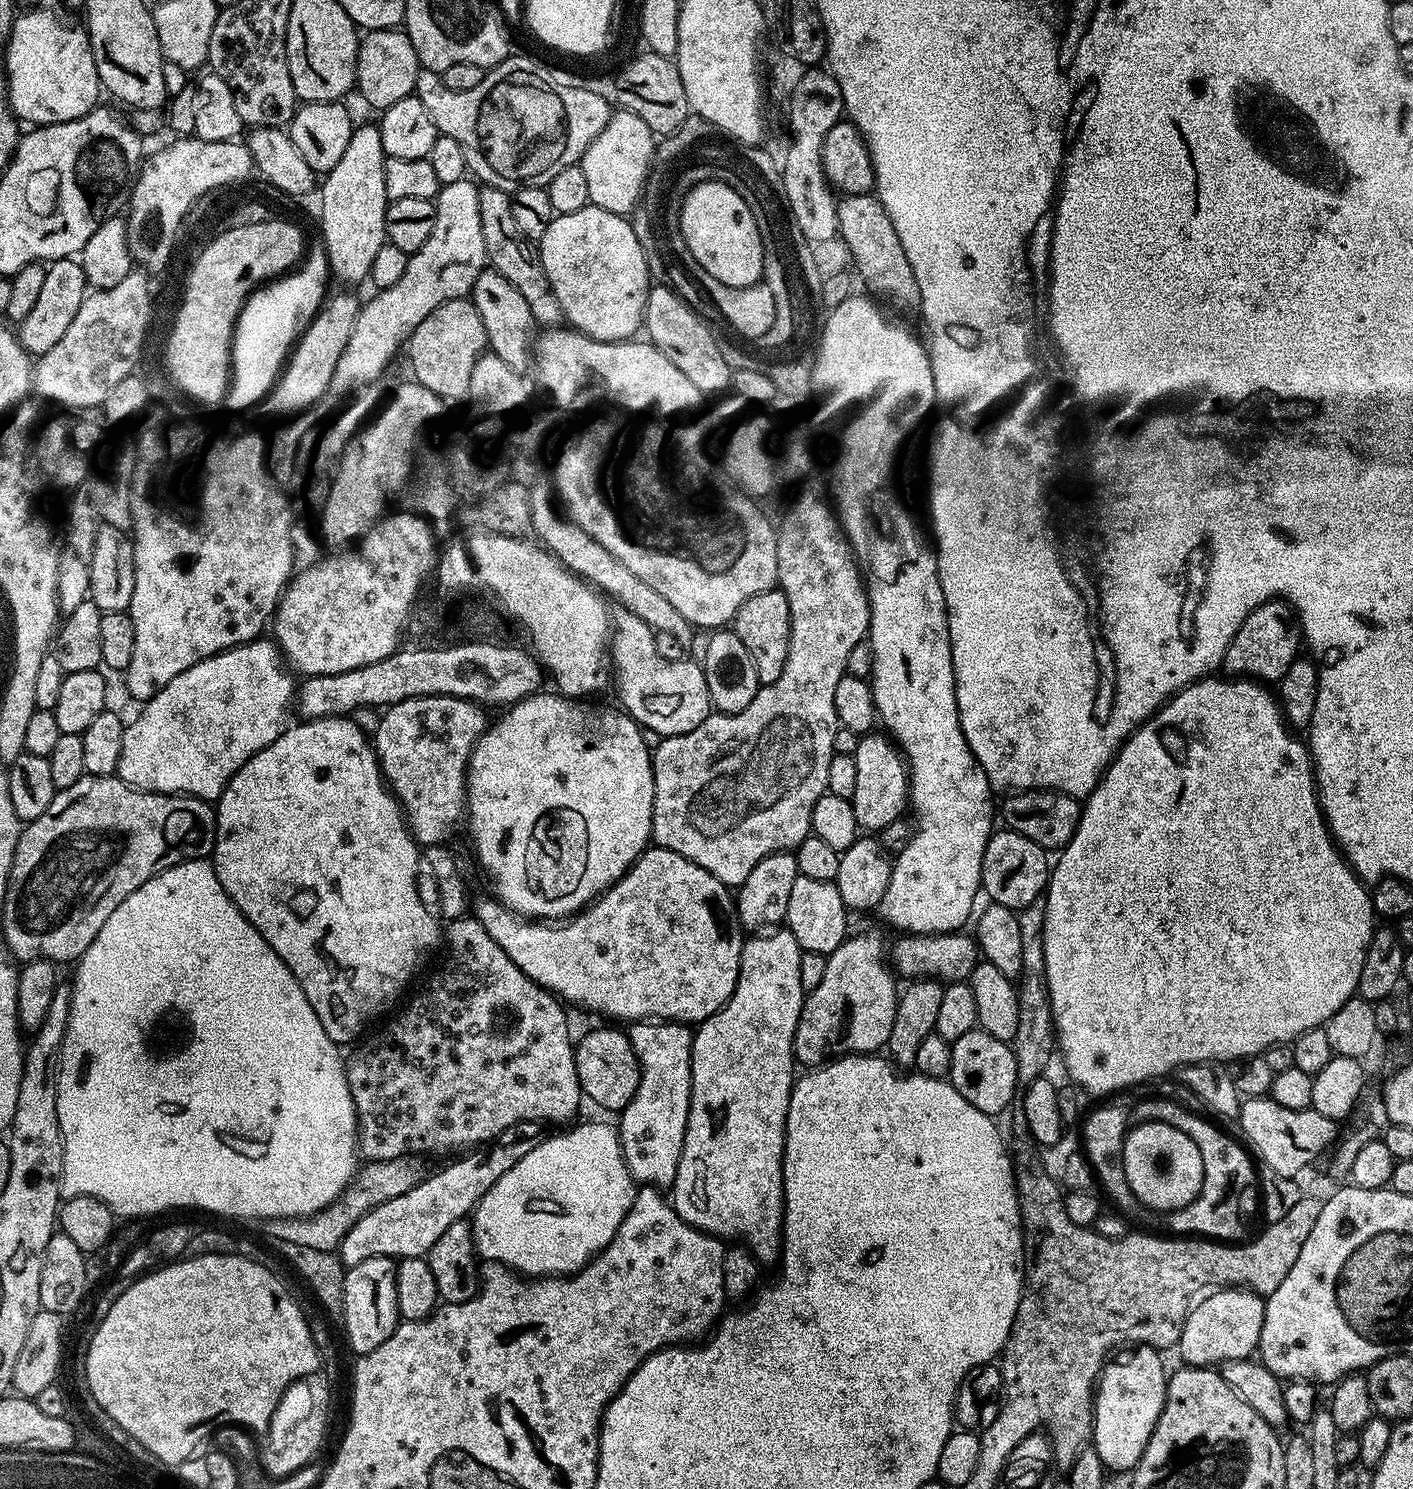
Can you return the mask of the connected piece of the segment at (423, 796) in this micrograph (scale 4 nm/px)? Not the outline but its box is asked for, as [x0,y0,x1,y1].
[374,696,490,846]

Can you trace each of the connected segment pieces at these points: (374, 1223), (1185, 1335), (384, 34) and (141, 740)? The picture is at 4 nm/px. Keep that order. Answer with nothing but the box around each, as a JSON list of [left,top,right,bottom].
[[338,1120,546,1268],[1178,1286,1265,1368],[355,27,421,110],[115,638,294,802]]

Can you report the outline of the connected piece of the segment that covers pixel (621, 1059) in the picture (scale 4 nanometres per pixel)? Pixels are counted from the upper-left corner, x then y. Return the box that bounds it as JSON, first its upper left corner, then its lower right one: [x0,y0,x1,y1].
[575,1028,640,1113]

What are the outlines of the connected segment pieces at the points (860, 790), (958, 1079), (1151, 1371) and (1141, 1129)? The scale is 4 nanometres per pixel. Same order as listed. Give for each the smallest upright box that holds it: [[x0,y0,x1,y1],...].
[[851,735,910,830],[947,1030,1018,1117],[1092,1346,1169,1473],[1122,1121,1204,1214]]

